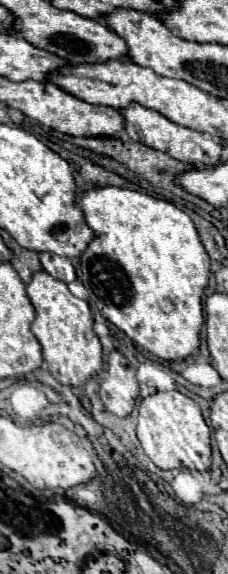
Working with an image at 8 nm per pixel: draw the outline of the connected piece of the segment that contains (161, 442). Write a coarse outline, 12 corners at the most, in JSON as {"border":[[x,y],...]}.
{"border":[[179,391],[139,405],[137,437],[159,469],[211,467],[211,431]]}

